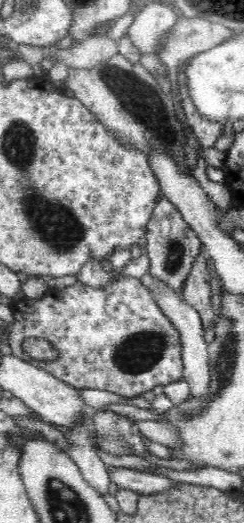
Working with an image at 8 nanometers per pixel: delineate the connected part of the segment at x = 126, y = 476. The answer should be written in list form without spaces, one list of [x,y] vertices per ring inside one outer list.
[[[107,467],[109,478],[112,483],[117,484],[120,488],[125,490],[133,490],[140,496],[150,495],[158,493],[159,491],[169,490],[175,485],[181,484],[181,482],[175,482],[169,478],[163,478],[160,473],[152,473],[141,471],[127,467]]]

